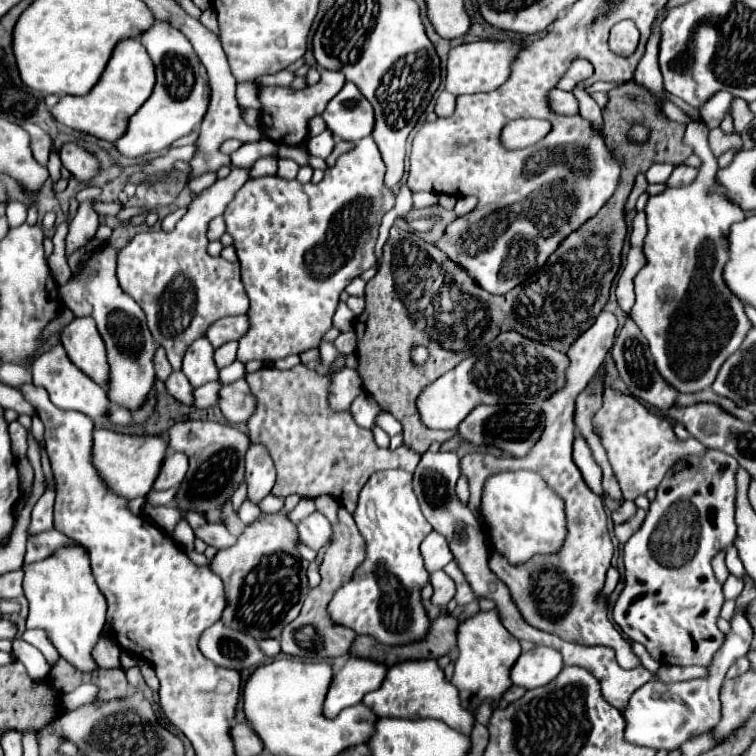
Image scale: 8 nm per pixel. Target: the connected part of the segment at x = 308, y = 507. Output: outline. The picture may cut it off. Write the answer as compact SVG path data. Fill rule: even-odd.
M305 499L305 501L301 501L295 509L293 509L293 515L291 515L291 521L293 523L299 523L301 519L305 519L305 517L309 517L313 511L315 511L317 507L315 507L315 501L313 499Z

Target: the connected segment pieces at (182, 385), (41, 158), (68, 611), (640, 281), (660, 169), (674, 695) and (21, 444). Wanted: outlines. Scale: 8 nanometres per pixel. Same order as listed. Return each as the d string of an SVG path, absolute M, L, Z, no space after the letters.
M173 371L167 381L165 387L169 391L171 397L175 397L177 401L181 401L183 405L193 405L193 387L187 381L187 377L181 371Z
M23 123L23 129L29 133L31 137L31 151L33 151L33 157L39 161L39 163L47 163L49 159L49 147L51 147L51 137L37 125L33 123Z
M61 547L45 561L23 565L23 571L23 589L29 601L27 629L45 629L61 657L65 657L71 665L77 665L81 671L93 671L97 665L91 657L91 649L105 627L107 601L95 585L85 547Z
M701 159L699 175L691 185L667 187L663 193L649 197L645 207L649 231L643 247L647 263L645 269L641 269L635 277L637 301L631 309L631 315L649 339L659 375L679 393L697 393L711 387L719 367L739 349L753 327L745 315L743 301L733 295L723 279L723 267L729 261L729 229L735 221L743 221L745 213L731 201L725 201L725 197L719 193L709 195L709 185L713 185L709 171L711 167L703 165Z
M661 163L661 165L653 165L645 177L647 177L647 183L665 183L669 179L673 171L673 165L667 165L667 163Z
M737 611L735 617L731 619L731 631L717 651L717 657L713 659L713 669L709 669L709 677L703 681L685 681L685 683L671 683L665 685L661 681L651 681L649 685L643 685L637 689L637 693L631 697L629 707L623 711L627 719L627 731L625 739L633 741L635 745L645 745L653 749L679 749L687 739L699 737L717 725L721 719L721 701L719 701L719 691L725 679L725 673L729 665L737 659L743 657L753 639L753 629L743 617L743 611Z
M19 421L9 423L9 435L11 435L13 453L27 453L27 435L29 435L29 431Z

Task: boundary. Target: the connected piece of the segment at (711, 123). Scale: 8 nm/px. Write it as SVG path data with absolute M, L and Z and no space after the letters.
M721 91L721 93L717 93L713 99L709 99L709 101L701 107L703 123L705 123L709 129L719 127L719 123L723 121L723 117L731 111L731 101L733 101L733 95L727 93L727 91Z

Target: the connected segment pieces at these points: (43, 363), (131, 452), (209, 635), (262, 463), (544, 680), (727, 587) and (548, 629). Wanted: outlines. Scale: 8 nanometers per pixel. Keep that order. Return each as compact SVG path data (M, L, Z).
M57 345L49 353L41 355L35 361L35 365L33 365L31 371L33 371L33 383L37 387L43 387L49 393L53 405L57 405L59 409L81 411L81 413L89 415L91 419L99 419L99 417L103 417L107 413L109 399L107 399L105 389L101 385L97 385L95 381L91 381L77 365L73 365L61 345Z
M97 429L95 431L95 443L93 443L93 463L97 465L101 477L105 477L107 485L121 493L121 497L145 497L163 465L163 459L167 455L167 441L163 435L129 435L129 433L117 433L109 429Z
M217 621L203 631L199 649L219 667L235 671L257 667L259 663L267 661L267 655L261 651L257 639L227 627L223 621Z
M251 443L249 451L245 453L245 463L247 463L245 479L249 485L247 497L249 501L259 503L265 495L271 493L275 479L275 467L267 447L261 443Z
M533 647L527 653L521 653L511 669L513 685L535 689L547 685L561 673L563 661L555 649L549 647Z
M729 575L727 581L723 583L725 599L737 599L741 591L743 591L743 579L741 577L735 577L735 575Z
M601 311L597 321L585 333L581 333L577 341L573 341L573 345L567 351L567 357L569 357L569 367L565 369L567 383L563 389L559 389L557 393L553 393L549 399L543 401L543 411L547 417L545 433L541 435L541 441L535 445L529 457L505 459L489 453L471 453L461 459L461 475L467 477L469 481L469 491L471 491L469 509L473 509L479 521L481 521L481 513L479 513L481 489L487 475L493 475L497 471L507 471L507 469L533 469L543 475L547 485L565 501L569 537L565 541L563 553L557 553L557 557L533 557L533 561L513 567L501 555L497 555L497 551L491 551L489 567L509 587L519 613L529 625L545 633L557 635L563 641L589 645L589 647L593 645L611 647L615 651L617 663L623 669L635 669L641 665L639 657L631 653L629 641L621 637L617 627L609 621L607 599L597 597L597 593L605 583L605 573L611 567L611 557L613 557L613 543L607 529L607 513L603 509L601 497L595 495L585 485L581 471L571 457L571 443L575 437L575 423L573 423L575 399L587 387L589 379L597 373L599 365L607 357L607 351L613 345L615 329L617 329L615 315L609 311Z

